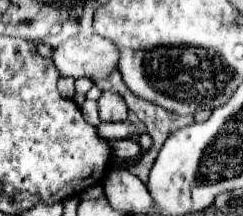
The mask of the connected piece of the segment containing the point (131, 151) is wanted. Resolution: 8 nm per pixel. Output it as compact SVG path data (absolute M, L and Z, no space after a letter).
M131 139L113 141L111 147L113 147L113 153L117 157L121 157L121 159L135 159L135 157L139 157L143 153L141 147L139 147L139 143L137 141L131 141Z

